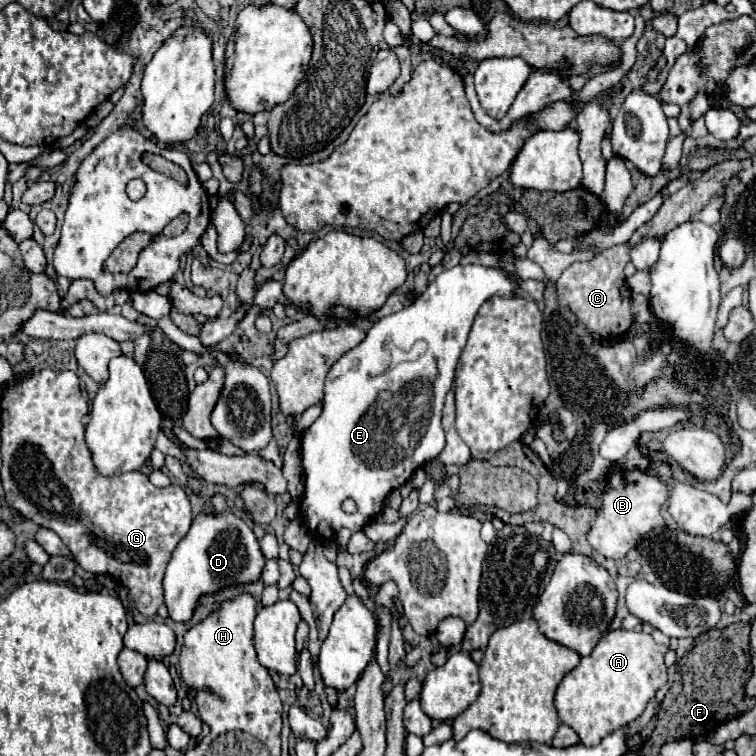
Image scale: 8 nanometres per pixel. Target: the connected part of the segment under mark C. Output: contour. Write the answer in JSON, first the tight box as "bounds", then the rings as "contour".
{"bounds":[556,244,632,338],"contour":[[[620,244],[602,250],[588,262],[574,262],[562,272],[562,276],[556,282],[560,304],[568,306],[578,316],[578,320],[588,330],[592,330],[594,336],[608,338],[608,336],[626,334],[626,330],[632,326],[630,290],[624,282],[626,280],[624,266],[630,262],[628,250],[630,250],[628,244]]]}

